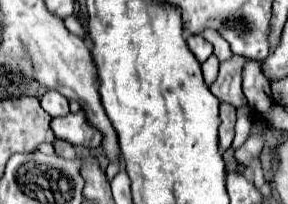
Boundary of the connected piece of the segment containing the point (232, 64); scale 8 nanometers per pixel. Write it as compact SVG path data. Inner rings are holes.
M232 56L228 62L220 64L220 74L216 82L210 86L210 92L220 102L230 102L234 108L246 106L246 96L242 92L242 66L246 58Z

